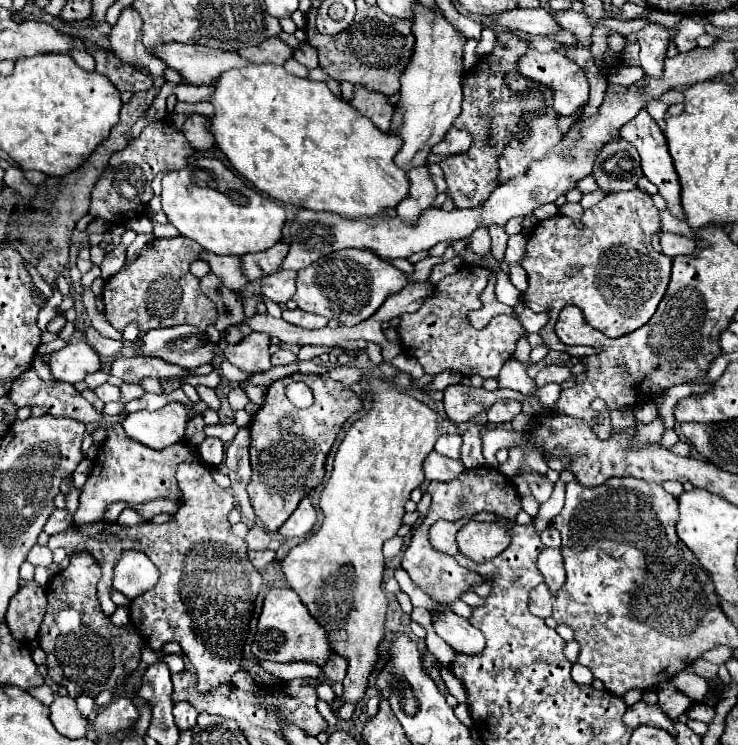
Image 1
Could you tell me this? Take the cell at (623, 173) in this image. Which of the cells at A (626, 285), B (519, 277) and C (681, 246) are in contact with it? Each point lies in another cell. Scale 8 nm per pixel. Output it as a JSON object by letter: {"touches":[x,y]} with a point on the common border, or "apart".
{"A":{"touches":[622,190]},"B":"apart","C":"apart"}

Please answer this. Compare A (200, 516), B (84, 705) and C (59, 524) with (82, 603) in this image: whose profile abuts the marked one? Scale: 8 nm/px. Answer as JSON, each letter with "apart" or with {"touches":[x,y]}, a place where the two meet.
{"A":{"touches":[99,579]},"B":{"touches":[85,695]},"C":"apart"}

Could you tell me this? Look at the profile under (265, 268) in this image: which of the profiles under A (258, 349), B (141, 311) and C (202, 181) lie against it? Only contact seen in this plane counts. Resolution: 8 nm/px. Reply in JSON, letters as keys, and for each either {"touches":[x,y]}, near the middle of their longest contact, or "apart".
{"A":"apart","B":"apart","C":{"touches":[262,250]}}

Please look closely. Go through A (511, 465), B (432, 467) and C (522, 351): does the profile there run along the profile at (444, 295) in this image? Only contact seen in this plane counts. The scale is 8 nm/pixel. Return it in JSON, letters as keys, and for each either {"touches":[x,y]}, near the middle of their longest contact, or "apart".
{"A":"apart","B":"apart","C":{"touches":[516,343]}}

